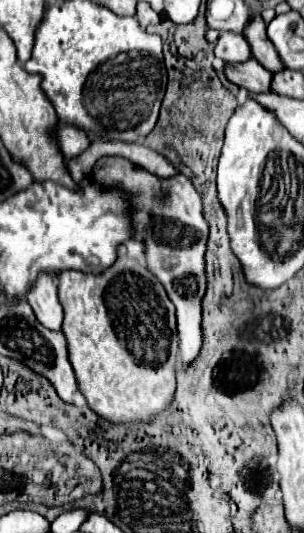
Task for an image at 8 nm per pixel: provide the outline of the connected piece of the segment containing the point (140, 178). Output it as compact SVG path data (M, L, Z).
M101 157L93 169L93 179L99 183L119 185L135 197L133 223L135 231L145 231L145 257L149 271L161 281L171 303L177 309L177 331L183 369L201 353L201 297L205 297L205 251L209 239L209 225L203 217L201 195L185 175L159 179L149 171L133 165L125 157Z

